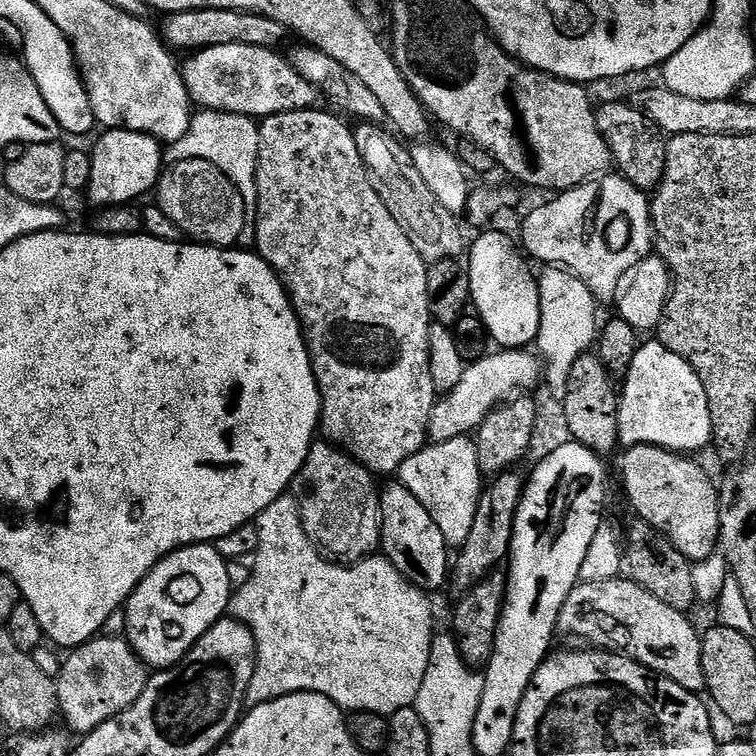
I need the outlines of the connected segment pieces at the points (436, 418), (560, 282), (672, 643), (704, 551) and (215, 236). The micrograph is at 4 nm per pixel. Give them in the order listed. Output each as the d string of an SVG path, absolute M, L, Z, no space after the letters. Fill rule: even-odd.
M496 350L471 361L462 374L462 382L454 390L443 393L437 399L428 423L428 438L431 443L441 444L450 438L475 433L484 419L519 388L532 388L542 380L542 364L528 350ZM512 392L512 393L511 393Z
M552 266L539 275L540 326L537 351L545 364L544 380L548 386L548 396L562 406L569 393L570 370L574 362L585 355L598 338L595 310L598 305L596 297L581 279L567 269Z
M632 580L583 581L570 591L557 618L559 635L577 636L596 650L608 650L629 656L651 672L678 682L682 690L697 694L705 691L702 670L702 636L685 613L666 606L650 590L642 590Z
M654 445L629 447L620 460L624 492L641 521L657 528L687 560L697 562L717 551L720 539L720 494L700 464L679 452Z
M178 160L165 167L154 189L155 196L162 214L166 214L189 241L208 244L212 248L239 245L240 235L246 230L244 223L250 220L242 194L238 194L234 182L230 182L218 166L210 166L210 162Z

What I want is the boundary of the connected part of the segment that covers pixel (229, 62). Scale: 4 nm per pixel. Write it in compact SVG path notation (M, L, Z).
M210 46L199 49L182 64L184 85L193 105L209 112L263 118L311 108L317 102L317 88L299 76L298 70L279 51L258 46Z

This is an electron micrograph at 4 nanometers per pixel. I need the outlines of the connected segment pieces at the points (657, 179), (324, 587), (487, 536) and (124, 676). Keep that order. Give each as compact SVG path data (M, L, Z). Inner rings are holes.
M625 101L599 105L596 108L596 125L598 134L602 134L606 146L610 146L610 154L619 175L645 194L660 187L666 170L668 140L659 126L650 122L643 107Z
M290 494L278 497L269 508L257 517L256 524L244 524L238 530L224 535L214 543L218 552L230 562L234 562L236 558L240 558L240 562L244 566L250 566L254 562L252 577L241 588L239 585L230 605L231 615L235 619L241 620L252 631L256 643L256 669L254 670L254 678L250 678L249 705L265 704L274 698L294 694L295 692L311 692L314 696L325 696L329 704L335 704L337 709L343 710L345 713L373 712L389 718L398 710L415 705L418 690L422 690L422 678L426 678L426 666L430 666L430 650L432 649L432 637L434 635L432 604L428 601L431 600L429 593L423 592L421 588L412 585L387 558L380 554L373 554L367 560L360 560L359 563L349 566L339 565L326 559L307 538L305 527L301 524L301 511L298 510L297 500ZM257 546L258 552L254 560L250 554Z
M516 470L504 471L497 475L492 485L485 487L480 494L478 514L474 514L474 527L470 529L470 538L455 553L454 563L450 568L451 587L467 590L475 586L482 578L497 571L509 559L512 535L514 534L515 514L523 498L525 477L520 477Z
M101 634L87 640L63 657L60 670L54 677L56 697L60 703L59 715L62 720L64 716L63 723L73 733L90 733L102 726L102 722L113 720L122 714L122 710L138 702L142 690L148 685L149 675L148 665L140 661L127 639Z

